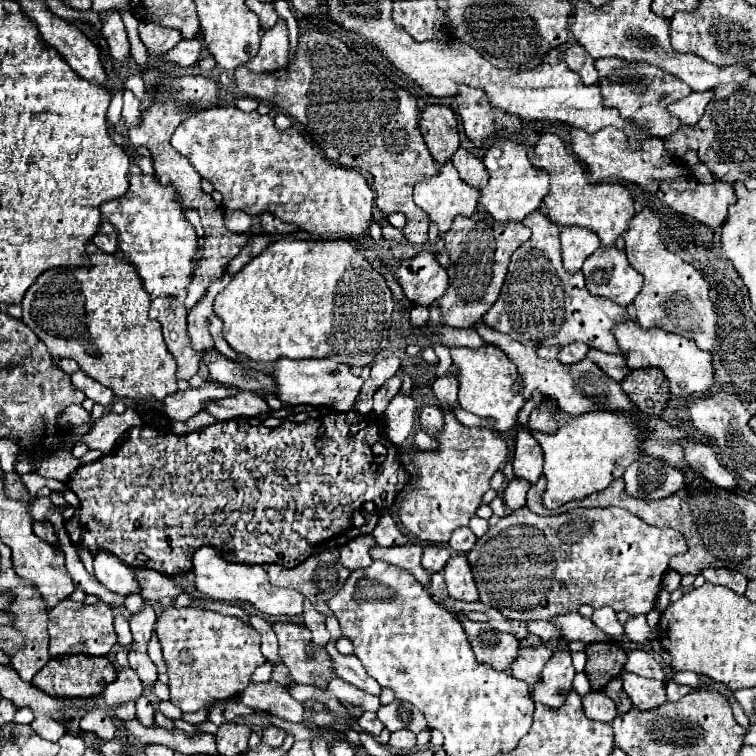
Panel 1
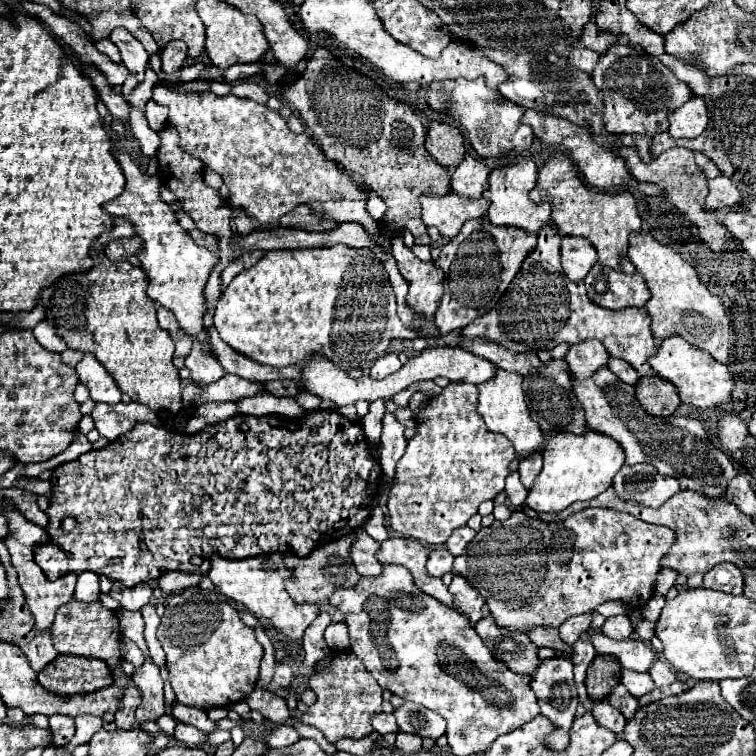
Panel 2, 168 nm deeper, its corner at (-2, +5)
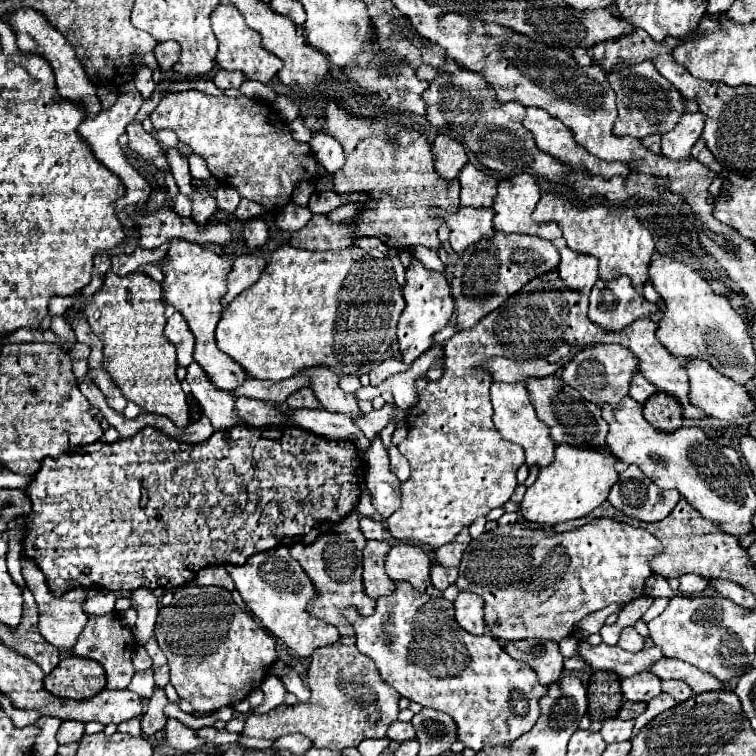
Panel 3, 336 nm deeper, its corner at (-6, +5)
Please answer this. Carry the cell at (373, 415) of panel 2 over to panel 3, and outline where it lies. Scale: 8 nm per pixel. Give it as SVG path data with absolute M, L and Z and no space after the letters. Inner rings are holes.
M379 436L371 440L371 446L365 452L365 464L367 464L365 484L373 498L373 506L383 518L389 518L401 506L399 500L401 482L397 480L395 474L391 474L389 456Z

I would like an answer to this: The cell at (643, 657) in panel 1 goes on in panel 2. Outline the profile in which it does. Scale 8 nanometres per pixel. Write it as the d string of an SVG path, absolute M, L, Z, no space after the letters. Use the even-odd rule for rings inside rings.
M657 660L651 666L649 674L651 674L655 686L667 686L667 684L673 684L677 680L677 674L673 672L673 668L667 662L663 662L663 660Z

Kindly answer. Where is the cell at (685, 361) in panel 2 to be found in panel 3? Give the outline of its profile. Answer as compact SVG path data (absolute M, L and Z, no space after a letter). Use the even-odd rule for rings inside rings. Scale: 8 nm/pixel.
M691 358L685 364L687 376L689 376L689 402L693 406L699 406L699 410L703 410L707 416L719 418L719 420L739 420L741 416L749 414L755 410L755 404L749 396L749 392L745 390L745 386L729 380L729 376L723 376L721 372L713 370L713 366L709 366L709 362L701 362L699 358Z

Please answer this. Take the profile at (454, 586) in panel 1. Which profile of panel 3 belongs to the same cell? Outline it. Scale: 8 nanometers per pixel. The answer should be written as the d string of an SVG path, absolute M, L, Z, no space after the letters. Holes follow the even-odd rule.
M461 590L453 604L455 604L455 618L463 630L471 634L485 632L485 620L483 620L485 602L481 602L477 594L467 594L467 590Z

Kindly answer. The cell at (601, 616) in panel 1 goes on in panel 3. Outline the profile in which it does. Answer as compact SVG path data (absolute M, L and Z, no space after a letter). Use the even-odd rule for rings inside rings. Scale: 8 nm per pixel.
M627 626L627 628L623 628L617 646L627 652L639 652L643 648L643 642L645 642L645 638L633 626Z

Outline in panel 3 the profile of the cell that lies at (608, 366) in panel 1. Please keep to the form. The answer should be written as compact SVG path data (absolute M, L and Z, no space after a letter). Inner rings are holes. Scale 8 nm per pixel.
M637 372L635 376L633 376L633 382L631 382L631 390L629 390L629 396L633 398L633 400L637 400L639 404L643 404L651 394L655 394L657 392L657 388L651 384L651 382L647 382L643 376L641 376L641 372Z

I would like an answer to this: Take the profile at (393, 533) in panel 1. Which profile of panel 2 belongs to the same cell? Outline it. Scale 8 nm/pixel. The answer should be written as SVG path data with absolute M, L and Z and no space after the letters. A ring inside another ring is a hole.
M373 506L369 512L369 518L363 522L363 530L377 542L385 542L389 538L387 528L385 528L385 518L383 510L379 506Z

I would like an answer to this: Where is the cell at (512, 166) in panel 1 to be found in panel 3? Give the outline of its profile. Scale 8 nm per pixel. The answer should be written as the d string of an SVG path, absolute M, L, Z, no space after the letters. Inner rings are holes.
M523 172L523 174L515 174L507 180L499 180L497 184L497 196L493 198L493 210L495 210L495 216L493 216L493 224L495 224L495 230L501 230L501 232L517 232L517 234L535 234L539 238L545 238L545 240L557 240L561 238L561 230L555 222L535 222L531 220L531 212L537 204L537 200L541 198L541 188L537 184L537 180Z

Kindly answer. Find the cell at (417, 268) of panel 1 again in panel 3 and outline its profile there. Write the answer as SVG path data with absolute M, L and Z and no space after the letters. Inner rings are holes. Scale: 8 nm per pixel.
M415 258L405 268L403 298L405 298L407 304L405 304L405 310L399 318L397 340L399 340L399 350L401 350L401 356L403 356L403 362L411 364L415 358L419 358L425 350L429 350L433 346L431 336L447 326L447 322L453 316L455 302L451 298L451 290L449 290L449 282L447 282L445 274L435 272L435 270L427 270Z

